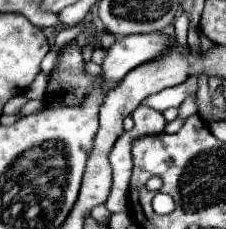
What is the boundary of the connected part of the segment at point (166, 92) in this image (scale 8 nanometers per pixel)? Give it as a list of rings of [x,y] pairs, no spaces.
[[[190,77],[188,81],[180,83],[176,87],[164,89],[160,93],[151,95],[143,100],[142,104],[149,106],[160,112],[172,107],[179,107],[180,103],[188,97],[194,95],[198,91],[198,79]]]

